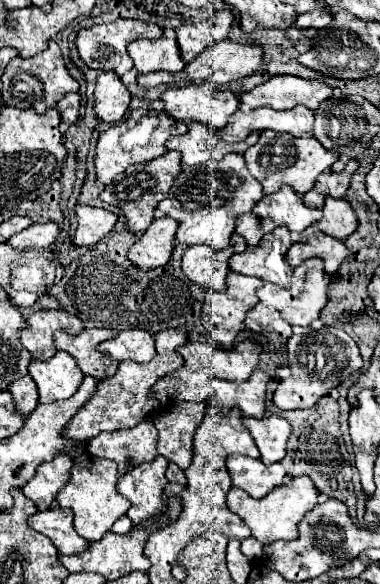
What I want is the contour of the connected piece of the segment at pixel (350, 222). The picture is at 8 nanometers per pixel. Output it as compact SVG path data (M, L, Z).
M326 197L322 213L322 219L312 225L314 231L322 231L340 241L344 241L352 231L356 231L356 213L346 203L346 199Z

